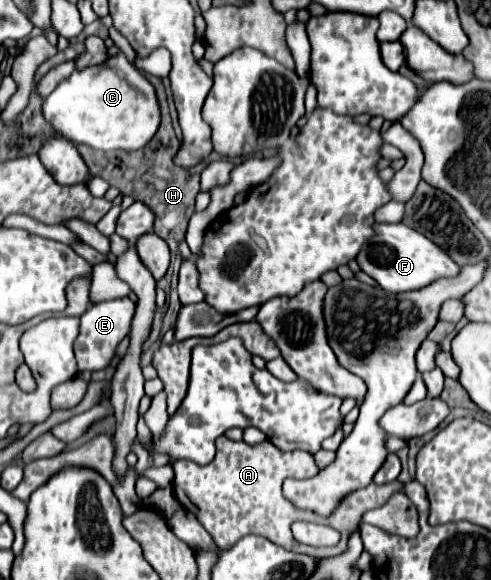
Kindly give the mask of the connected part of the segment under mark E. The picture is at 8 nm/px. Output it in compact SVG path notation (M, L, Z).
M124 297L124 299L94 303L80 317L80 333L74 343L74 353L76 353L80 371L100 371L100 369L106 369L112 365L112 361L116 357L116 347L130 331L134 311L136 311L136 305L128 297Z

